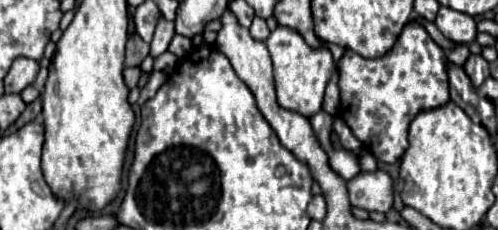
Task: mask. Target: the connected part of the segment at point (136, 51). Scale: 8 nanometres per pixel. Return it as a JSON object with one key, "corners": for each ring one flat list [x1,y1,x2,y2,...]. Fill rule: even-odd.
{"corners":[[133,35,127,41,127,53,125,53,125,67,139,67,141,61,149,55,149,43,143,43,139,35]]}

